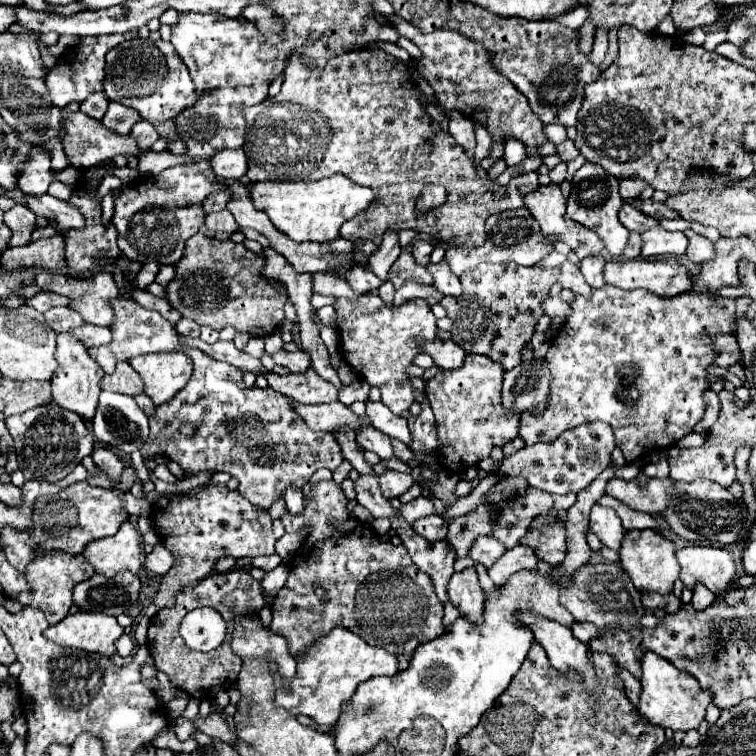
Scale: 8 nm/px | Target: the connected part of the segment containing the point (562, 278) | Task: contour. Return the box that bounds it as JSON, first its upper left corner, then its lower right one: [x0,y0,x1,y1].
[556,260,592,296]

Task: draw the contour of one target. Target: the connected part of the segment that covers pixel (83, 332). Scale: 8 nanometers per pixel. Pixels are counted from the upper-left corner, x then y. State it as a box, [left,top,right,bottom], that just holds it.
[72,324,112,348]

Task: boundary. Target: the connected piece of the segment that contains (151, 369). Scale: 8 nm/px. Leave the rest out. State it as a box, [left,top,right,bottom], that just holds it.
[128,352,192,406]

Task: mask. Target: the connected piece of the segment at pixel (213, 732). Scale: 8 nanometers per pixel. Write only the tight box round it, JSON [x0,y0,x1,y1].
[194,714,238,744]

